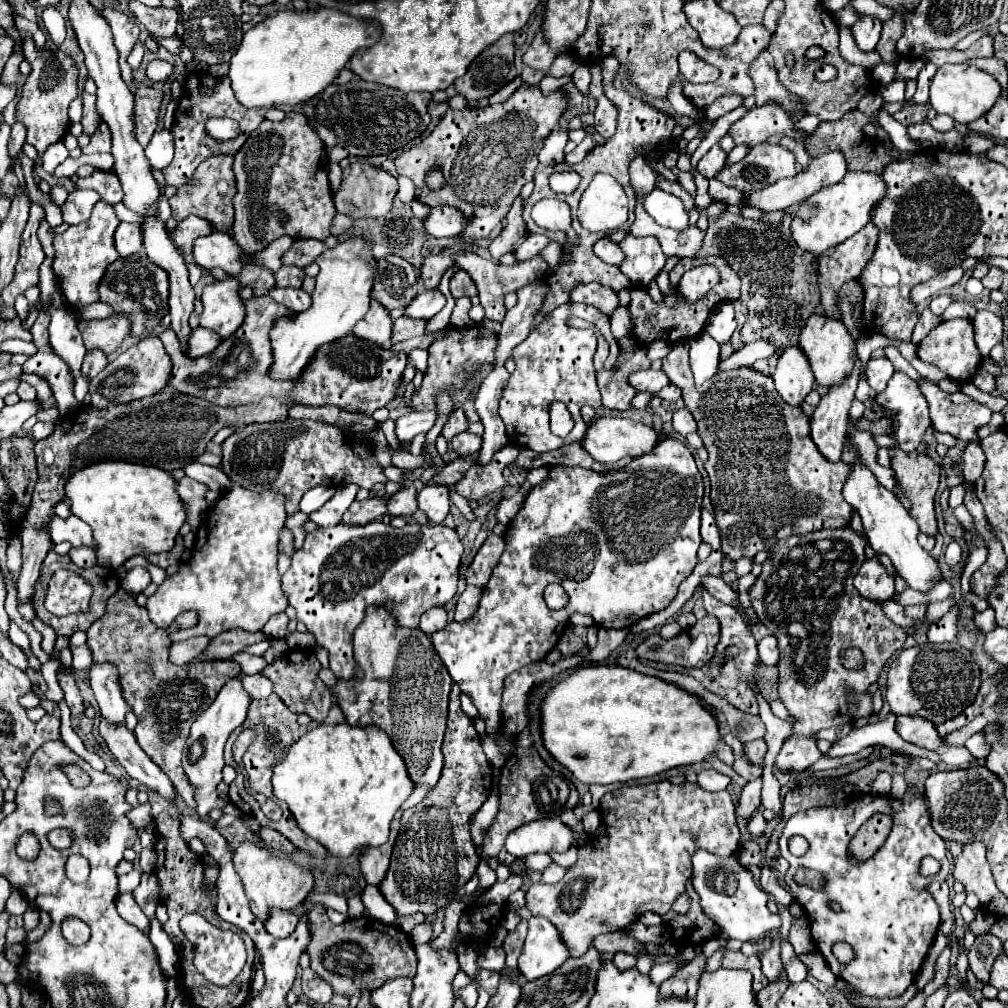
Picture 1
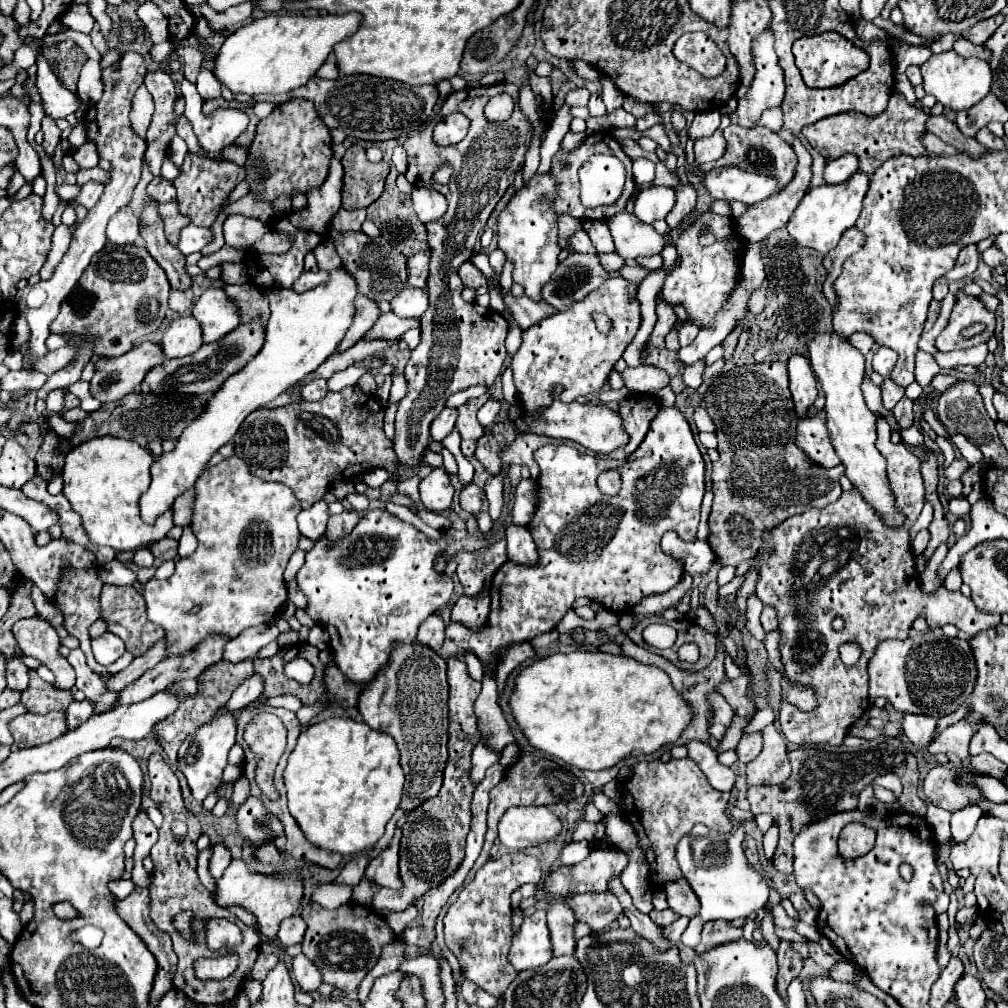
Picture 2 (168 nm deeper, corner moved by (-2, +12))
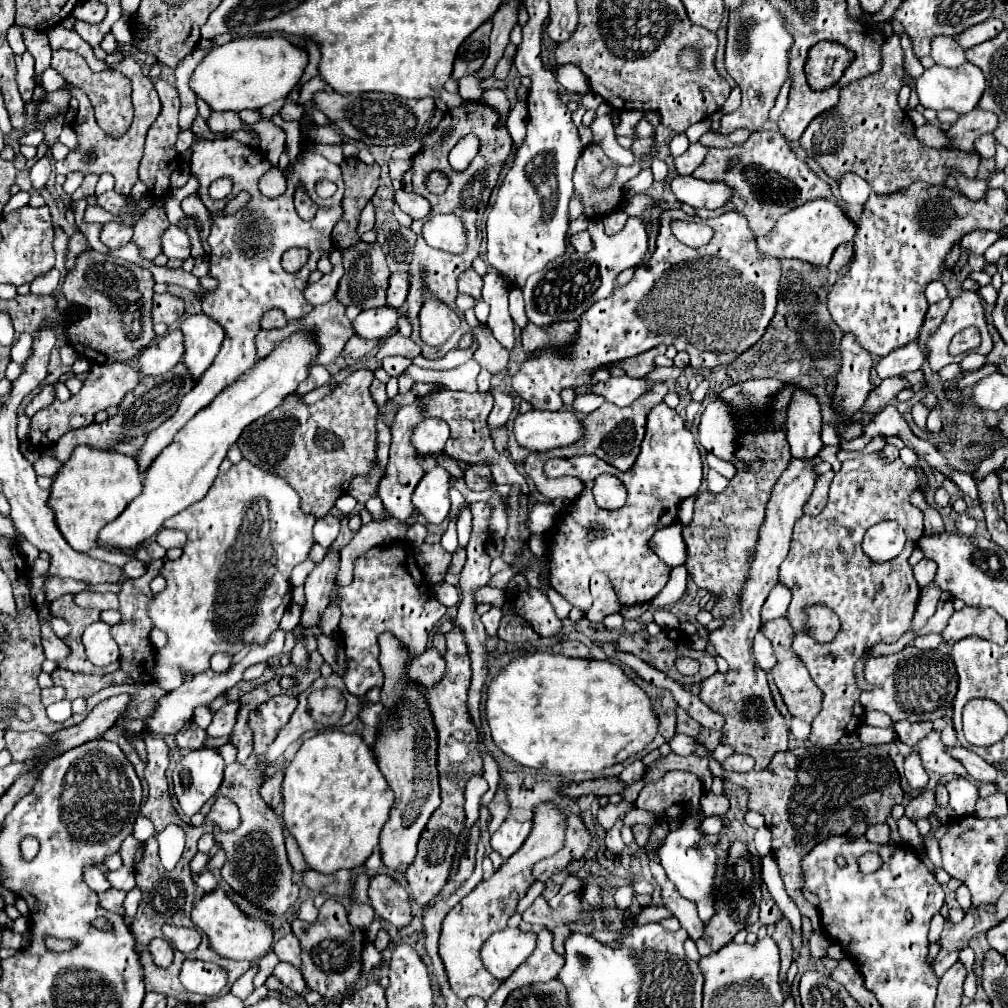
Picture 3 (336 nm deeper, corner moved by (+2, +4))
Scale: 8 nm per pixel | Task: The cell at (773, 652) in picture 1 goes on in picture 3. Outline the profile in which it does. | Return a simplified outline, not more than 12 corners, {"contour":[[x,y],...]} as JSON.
{"contour":[[782,583],[770,591],[762,619],[784,617],[792,593]]}

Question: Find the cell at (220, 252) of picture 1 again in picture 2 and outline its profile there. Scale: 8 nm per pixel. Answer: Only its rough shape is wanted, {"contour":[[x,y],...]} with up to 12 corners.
{"contour":[[188,225],[180,233],[184,255],[202,251],[214,241],[212,229]]}

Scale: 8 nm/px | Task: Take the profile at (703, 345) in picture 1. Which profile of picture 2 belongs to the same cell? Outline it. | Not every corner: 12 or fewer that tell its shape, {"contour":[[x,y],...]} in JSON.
{"contour":[[704,359],[688,365],[682,373],[684,383],[692,389],[702,385],[706,369]]}

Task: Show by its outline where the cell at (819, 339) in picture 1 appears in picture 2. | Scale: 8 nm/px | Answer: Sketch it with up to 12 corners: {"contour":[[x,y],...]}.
{"contour":[[822,331],[808,359],[844,475],[886,527],[904,513],[860,391],[864,355]]}

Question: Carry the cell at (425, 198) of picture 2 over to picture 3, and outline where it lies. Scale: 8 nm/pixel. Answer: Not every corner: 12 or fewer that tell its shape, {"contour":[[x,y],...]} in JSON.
{"contour":[[396,191],[394,201],[412,219],[426,219],[430,205],[422,195]]}

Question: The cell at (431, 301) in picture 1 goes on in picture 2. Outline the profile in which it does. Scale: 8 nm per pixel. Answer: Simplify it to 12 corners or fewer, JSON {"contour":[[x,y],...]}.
{"contour":[[406,287],[392,299],[400,317],[420,317],[428,309],[424,289]]}

